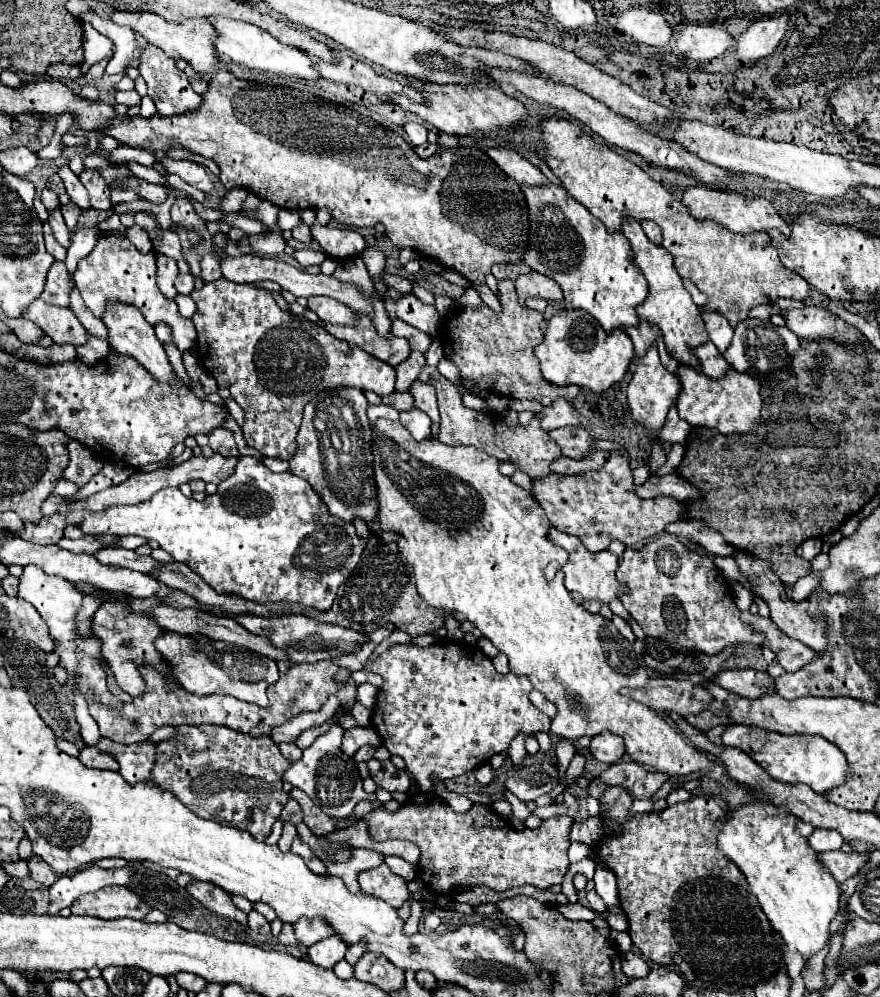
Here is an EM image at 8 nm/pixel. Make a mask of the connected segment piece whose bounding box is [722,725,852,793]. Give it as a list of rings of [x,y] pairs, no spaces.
[[[728,725],[722,733],[724,745],[738,747],[744,751],[752,761],[756,761],[772,779],[794,785],[804,783],[816,793],[828,793],[832,787],[840,787],[846,779],[852,779],[852,771],[848,771],[846,755],[824,737],[812,735],[782,735],[760,727],[746,727],[746,725]]]

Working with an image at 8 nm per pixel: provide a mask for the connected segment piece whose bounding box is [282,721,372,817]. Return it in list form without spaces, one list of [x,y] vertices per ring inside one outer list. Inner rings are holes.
[[[332,721],[332,729],[326,735],[320,735],[310,747],[306,747],[302,751],[302,759],[290,763],[290,767],[282,775],[286,783],[292,783],[294,787],[302,789],[310,799],[316,799],[314,803],[322,807],[330,817],[348,817],[358,801],[372,797],[362,789],[362,777],[358,773],[356,761],[344,755],[340,749],[342,733],[342,727]]]

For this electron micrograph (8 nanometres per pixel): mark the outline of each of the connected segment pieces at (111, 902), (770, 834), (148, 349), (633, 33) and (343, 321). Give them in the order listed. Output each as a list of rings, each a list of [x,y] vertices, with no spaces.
[[[104,887],[96,893],[88,893],[72,903],[72,915],[90,915],[98,919],[144,919],[150,907],[126,887]]]
[[[758,801],[736,809],[732,819],[720,825],[718,847],[746,875],[750,891],[788,949],[798,951],[810,961],[826,947],[828,927],[838,913],[840,887],[818,863],[818,855],[810,849],[808,841],[796,835],[796,817],[784,805],[776,807]]]
[[[108,303],[108,309],[104,313],[104,323],[106,323],[108,331],[110,331],[110,345],[112,345],[112,349],[116,349],[122,355],[128,355],[128,357],[136,359],[160,383],[180,381],[180,377],[176,375],[174,367],[170,365],[170,361],[166,357],[164,345],[154,335],[154,327],[142,317],[142,313],[136,307],[124,305],[124,303]]]
[[[628,9],[626,11],[626,35],[630,35],[638,43],[644,43],[650,47],[662,47],[670,41],[672,29],[666,23],[666,19],[654,11]]]
[[[310,297],[308,307],[318,313],[320,321],[332,325],[352,325],[358,321],[358,313],[348,309],[348,305],[332,299],[332,297]]]

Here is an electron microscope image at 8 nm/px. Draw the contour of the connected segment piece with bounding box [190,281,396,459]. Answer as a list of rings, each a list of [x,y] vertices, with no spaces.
[[[230,281],[204,283],[202,289],[190,295],[196,301],[196,317],[192,321],[198,331],[198,359],[208,375],[212,375],[220,389],[228,389],[232,399],[244,409],[246,421],[242,425],[244,439],[250,447],[258,449],[266,457],[290,459],[296,451],[296,433],[302,421],[302,409],[320,391],[330,387],[360,387],[362,391],[374,391],[376,395],[388,395],[394,391],[396,371],[392,365],[372,357],[358,345],[340,341],[332,337],[324,327],[298,321],[296,317],[284,313],[268,289],[256,285],[238,285]]]

